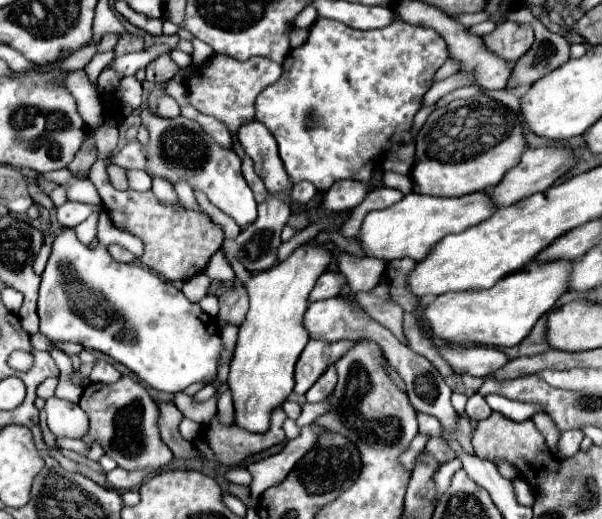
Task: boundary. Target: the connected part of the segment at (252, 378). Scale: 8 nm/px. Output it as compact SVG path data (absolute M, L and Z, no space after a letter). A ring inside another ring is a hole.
M301 244L287 260L261 274L249 274L239 260L227 258L235 276L247 286L251 308L239 328L235 358L229 372L229 388L235 404L235 424L249 432L265 432L271 408L281 406L293 390L293 368L299 352L309 342L303 316L309 308L309 294L317 278L329 268L333 252L325 244Z

